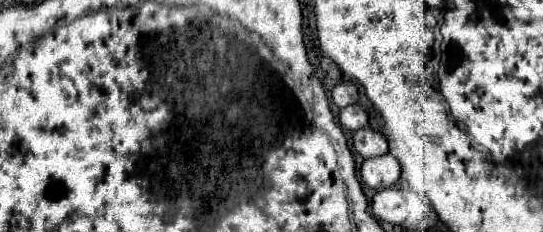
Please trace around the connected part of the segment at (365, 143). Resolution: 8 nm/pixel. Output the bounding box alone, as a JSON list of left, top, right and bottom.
[353,128,387,158]

